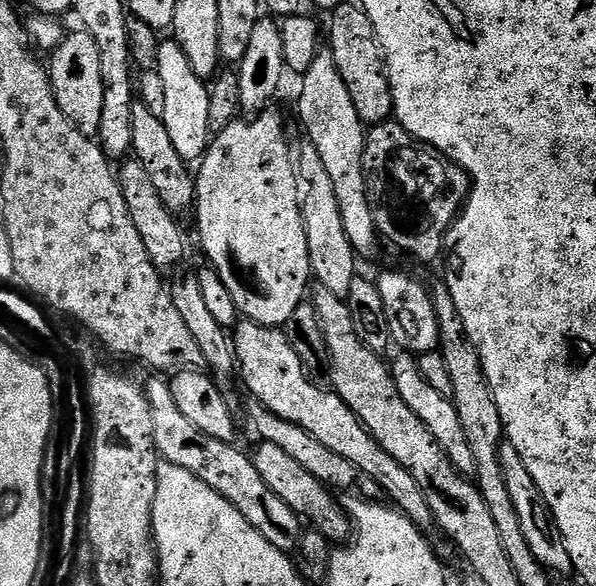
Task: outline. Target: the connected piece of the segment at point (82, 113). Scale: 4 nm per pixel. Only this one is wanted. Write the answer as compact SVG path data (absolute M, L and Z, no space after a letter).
M84 30L78 32L67 31L62 41L54 47L53 52L48 56L48 71L50 73L50 85L56 98L56 106L64 110L68 119L79 128L85 136L97 137L100 117L104 115L104 70L100 66L100 46L96 46L96 38Z

